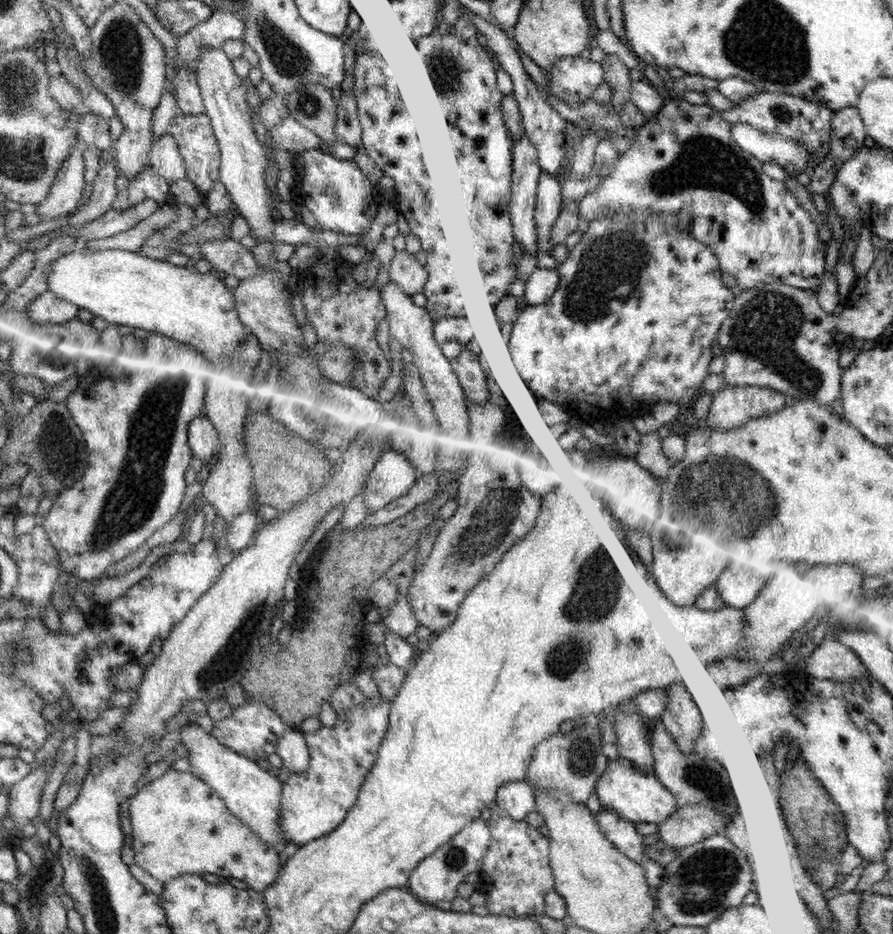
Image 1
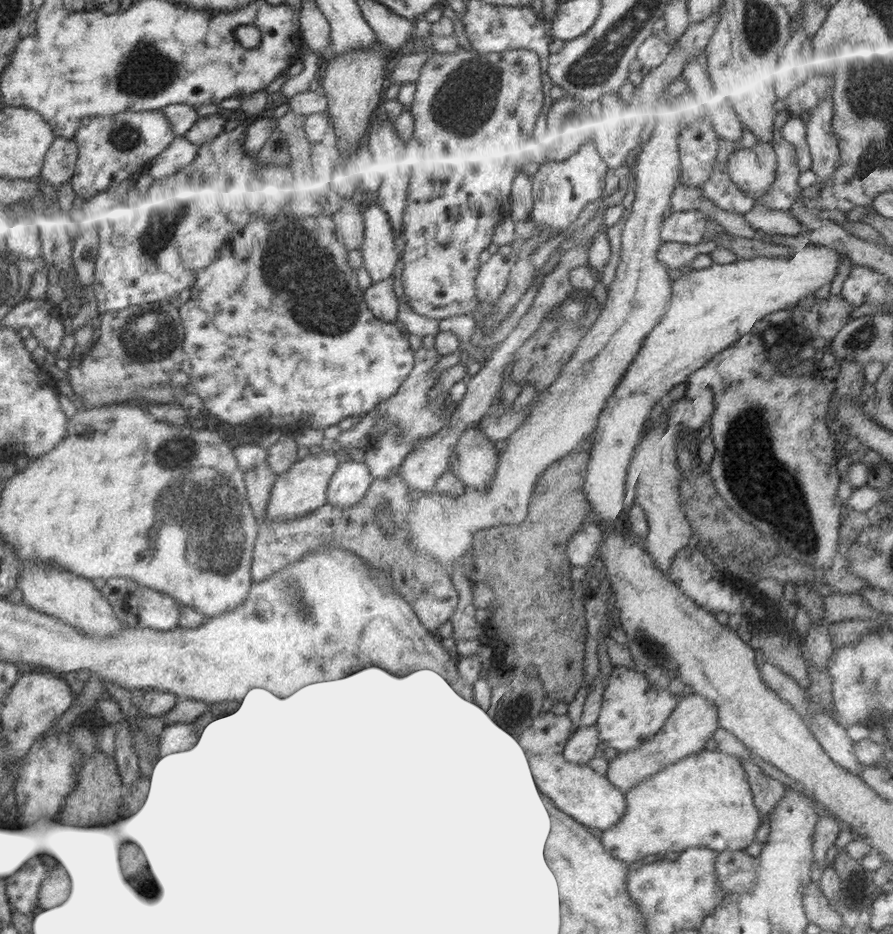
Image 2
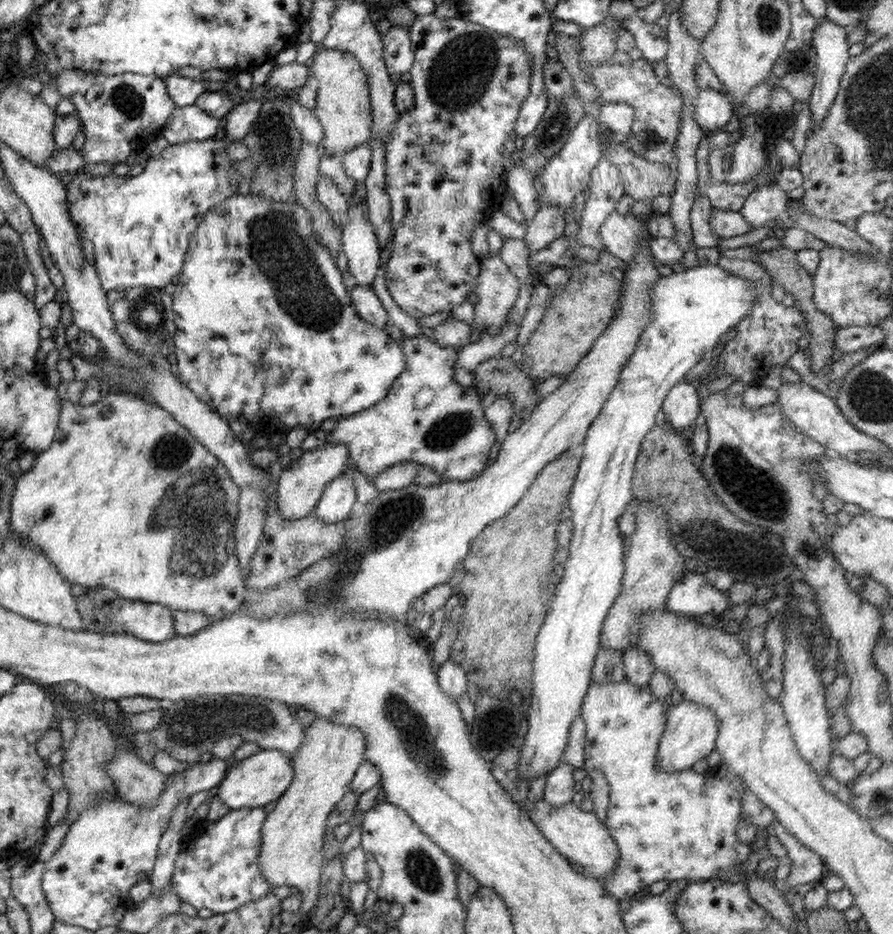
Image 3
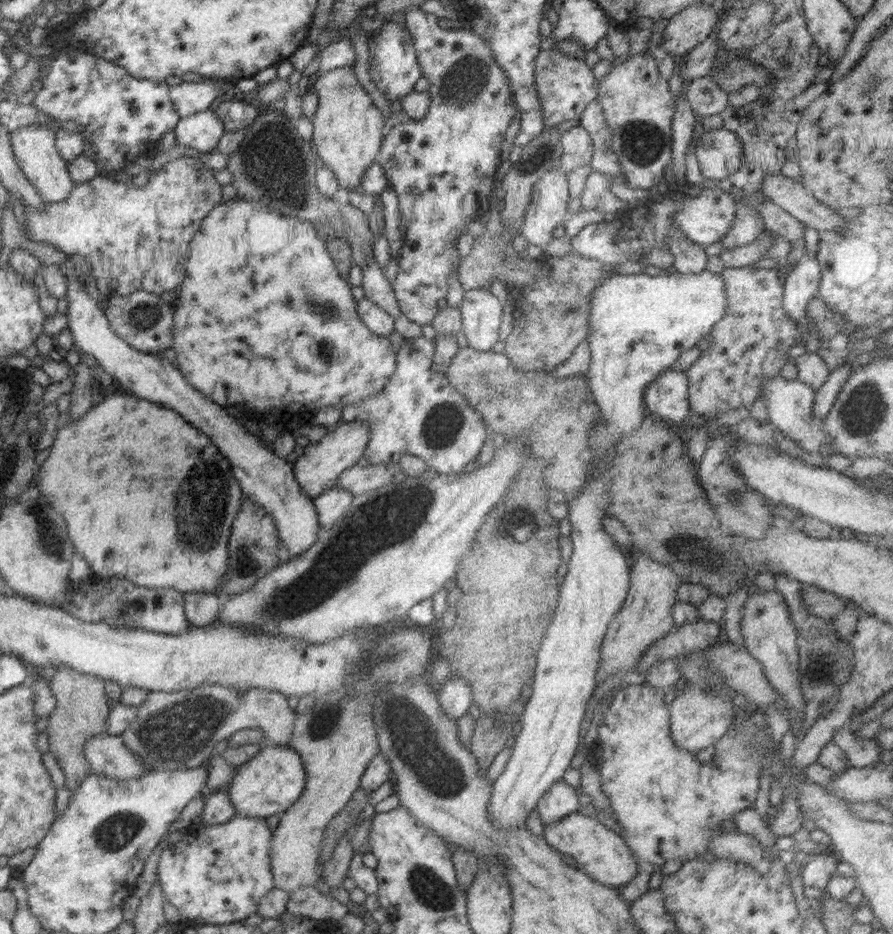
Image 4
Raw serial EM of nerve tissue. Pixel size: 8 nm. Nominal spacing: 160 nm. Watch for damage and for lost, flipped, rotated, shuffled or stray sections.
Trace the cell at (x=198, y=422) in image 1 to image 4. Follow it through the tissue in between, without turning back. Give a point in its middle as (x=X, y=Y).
(x=667, y=398)

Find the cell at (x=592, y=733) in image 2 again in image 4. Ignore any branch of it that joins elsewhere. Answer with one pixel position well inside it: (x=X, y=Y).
(x=561, y=800)

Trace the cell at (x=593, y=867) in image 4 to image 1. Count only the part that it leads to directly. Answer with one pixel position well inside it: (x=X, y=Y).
(x=312, y=803)

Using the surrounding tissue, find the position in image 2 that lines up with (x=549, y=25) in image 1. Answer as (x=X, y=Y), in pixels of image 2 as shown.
(x=363, y=54)

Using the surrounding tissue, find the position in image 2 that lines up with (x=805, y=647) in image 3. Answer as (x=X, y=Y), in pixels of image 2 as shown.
(x=800, y=645)

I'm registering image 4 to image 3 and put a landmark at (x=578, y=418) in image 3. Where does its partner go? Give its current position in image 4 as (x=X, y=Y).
(x=566, y=419)

